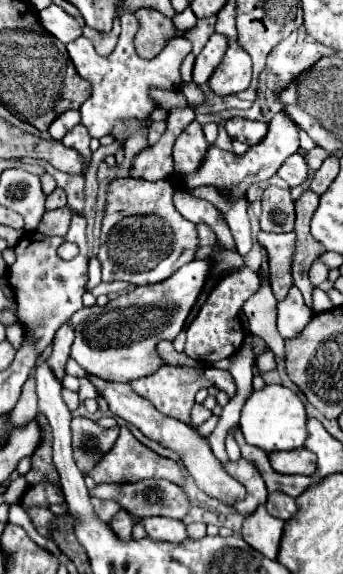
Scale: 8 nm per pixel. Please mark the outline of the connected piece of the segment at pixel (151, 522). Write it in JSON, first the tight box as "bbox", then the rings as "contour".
{"bbox":[142,517,186,543],"contour":[[[146,517],[142,519],[146,525],[146,533],[152,539],[160,541],[170,541],[170,543],[180,543],[186,539],[186,525],[178,519],[168,519],[168,517]]]}

